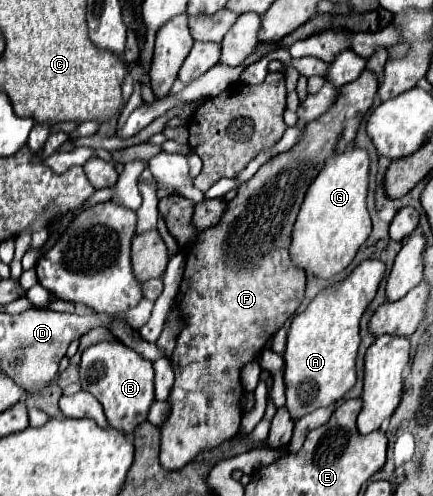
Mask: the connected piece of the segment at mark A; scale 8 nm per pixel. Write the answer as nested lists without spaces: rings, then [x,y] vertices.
[[[367,259],[353,269],[353,273],[317,293],[303,313],[297,313],[289,327],[289,341],[283,355],[285,381],[285,409],[293,421],[303,415],[337,403],[357,379],[355,357],[359,347],[359,319],[373,301],[377,287],[385,275],[385,265],[377,259]]]

